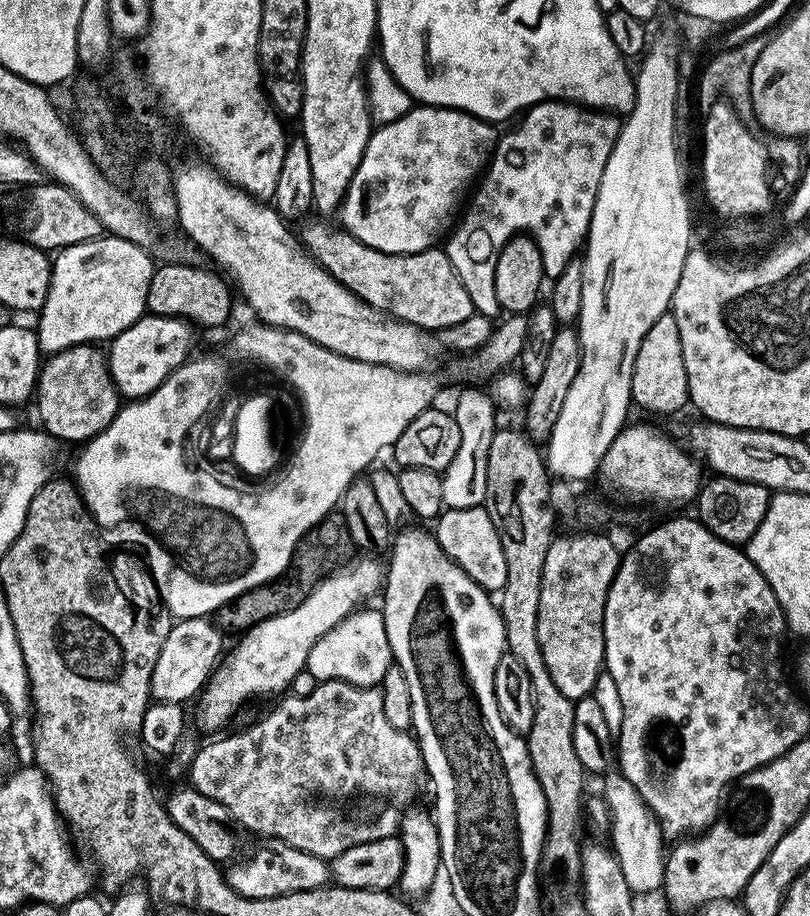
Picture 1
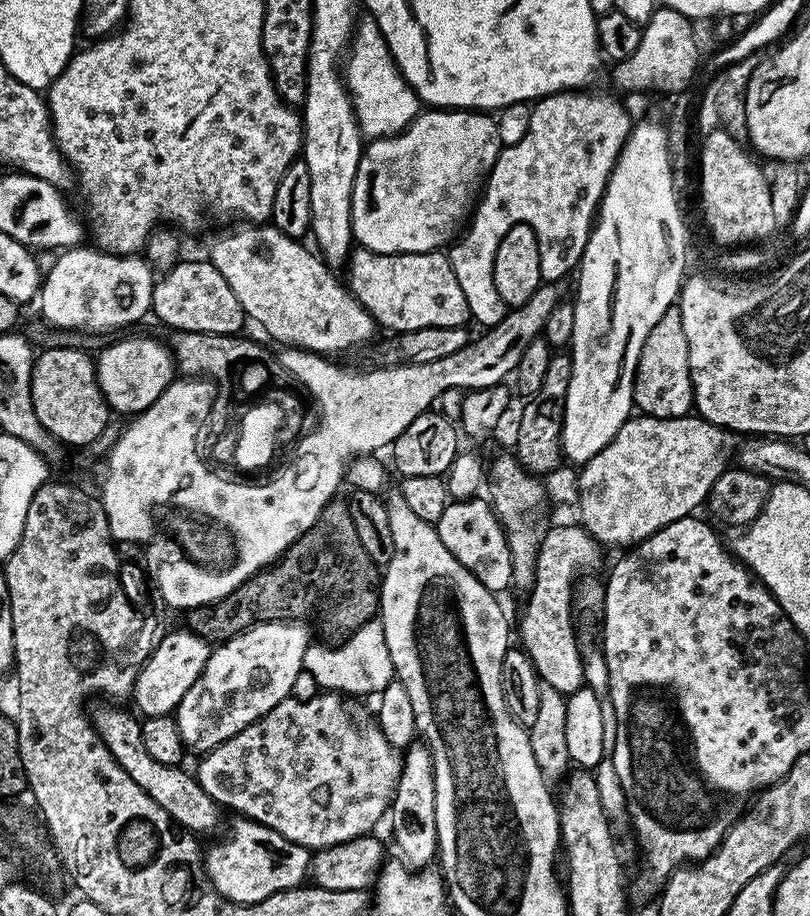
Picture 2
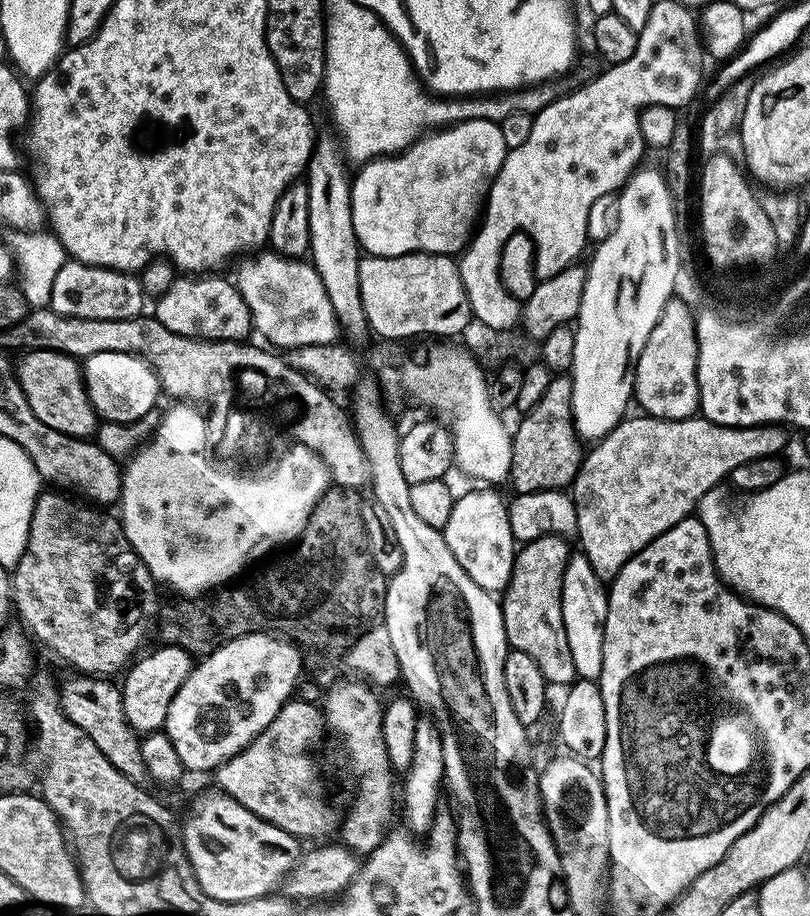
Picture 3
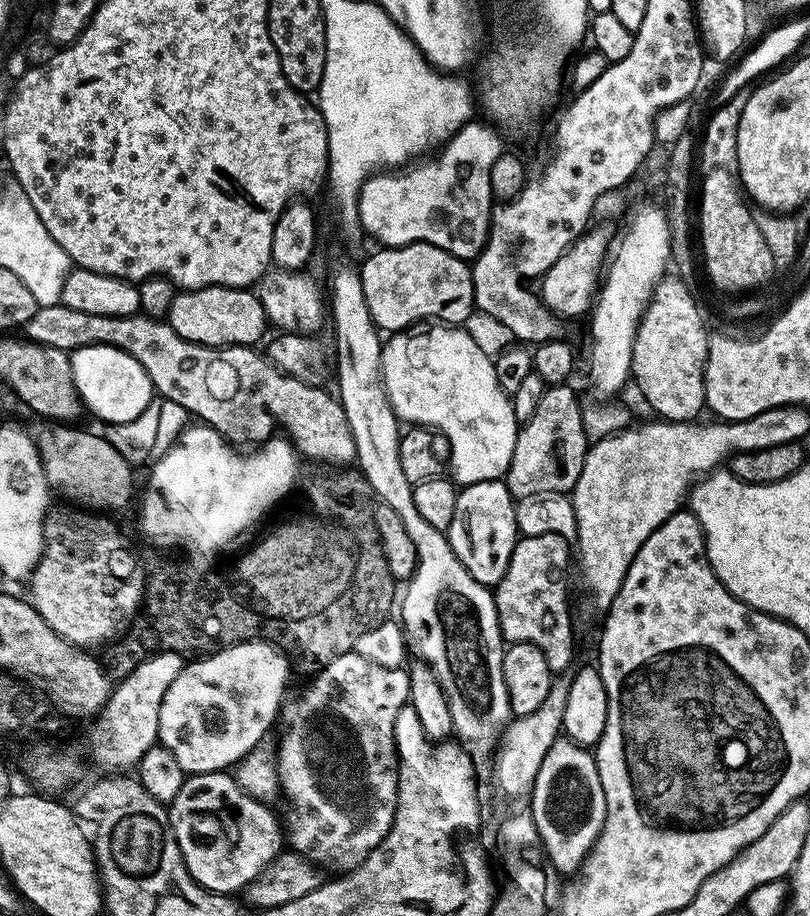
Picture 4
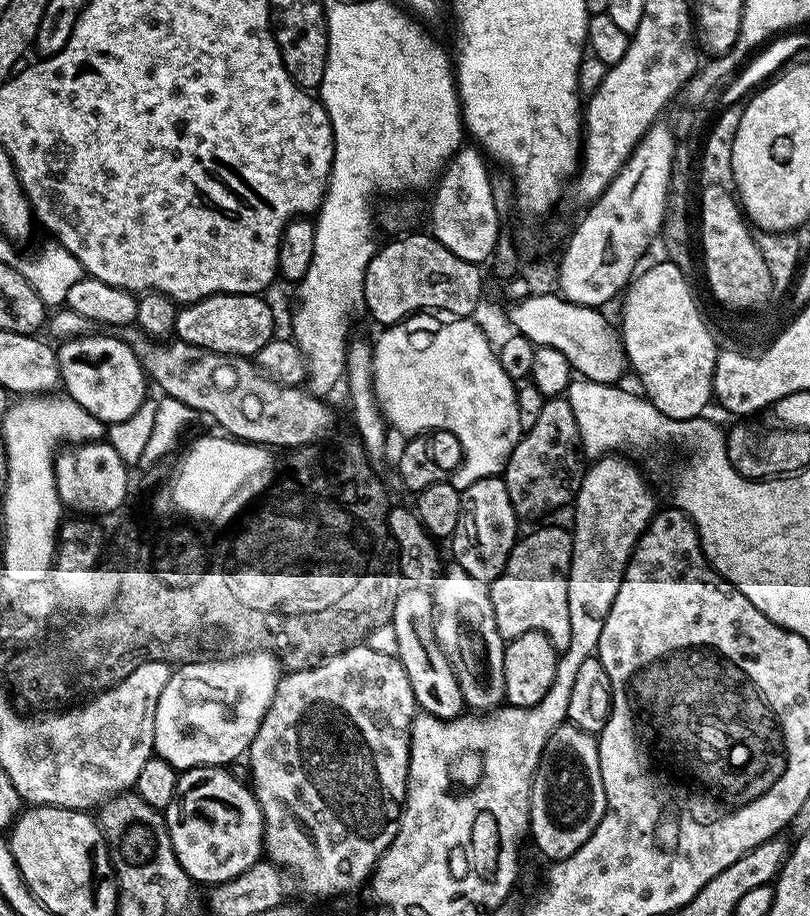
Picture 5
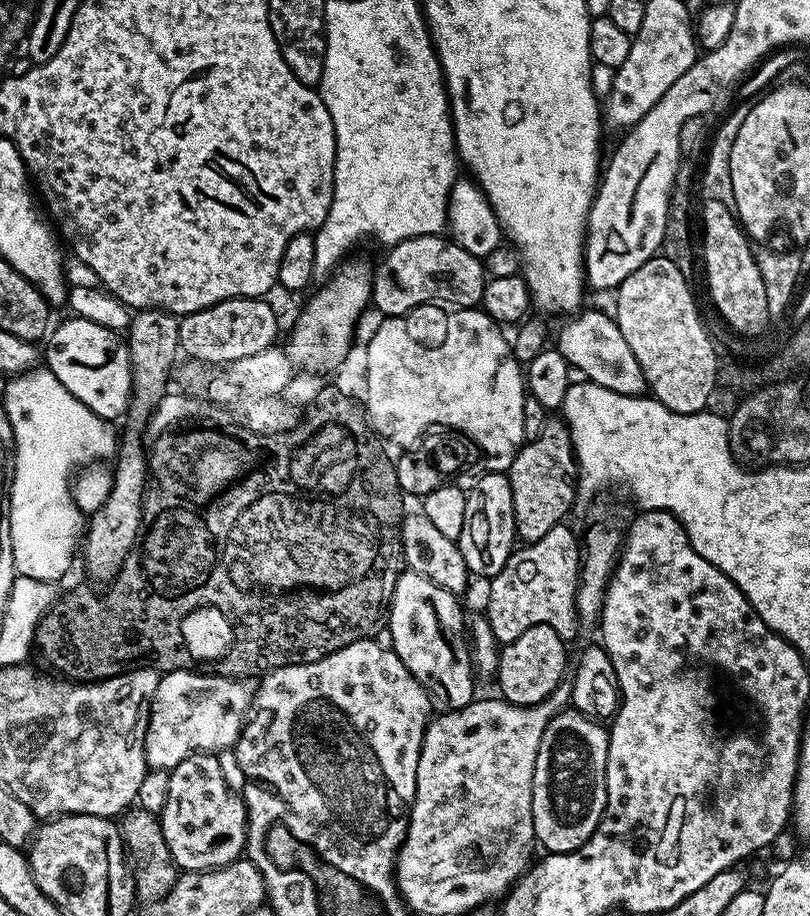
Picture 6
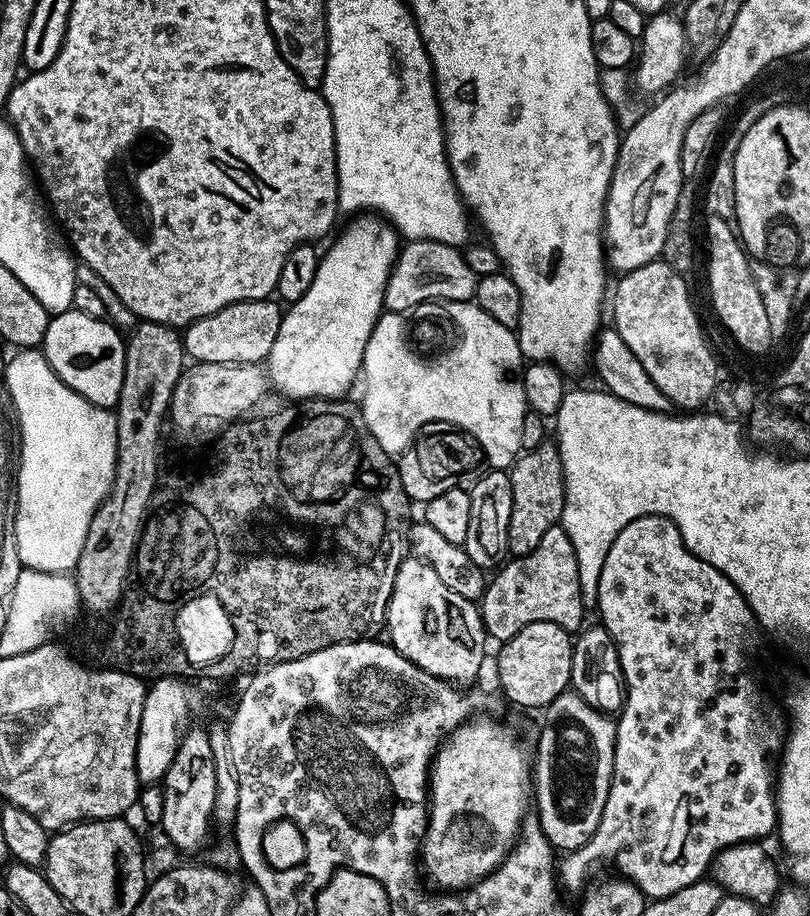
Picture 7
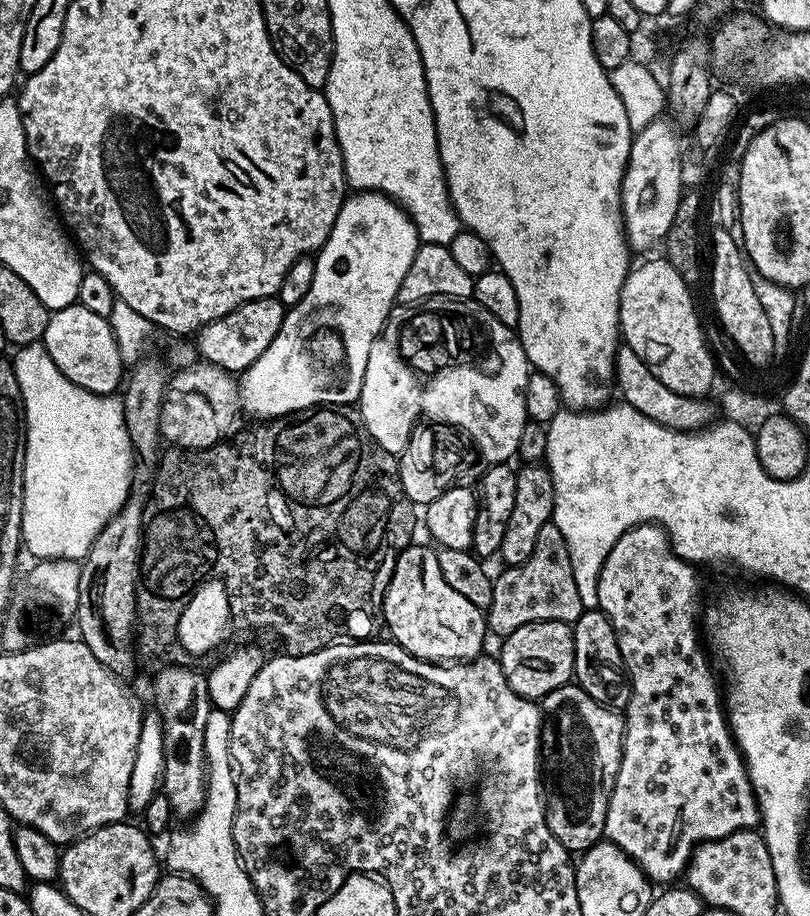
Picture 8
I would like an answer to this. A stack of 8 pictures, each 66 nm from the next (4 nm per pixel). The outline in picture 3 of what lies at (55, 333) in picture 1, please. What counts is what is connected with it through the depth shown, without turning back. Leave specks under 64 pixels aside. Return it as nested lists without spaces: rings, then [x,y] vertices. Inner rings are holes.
[[[69,259],[54,279],[50,307],[63,316],[82,318],[134,318],[145,311],[146,297],[133,273],[99,268]]]

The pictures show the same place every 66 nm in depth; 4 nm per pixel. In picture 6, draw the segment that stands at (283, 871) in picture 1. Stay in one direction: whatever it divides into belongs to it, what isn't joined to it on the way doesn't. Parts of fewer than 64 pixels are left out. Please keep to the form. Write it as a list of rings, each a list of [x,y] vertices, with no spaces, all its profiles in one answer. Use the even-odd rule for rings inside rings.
[[[195,751],[182,762],[178,762],[178,766],[170,769],[168,777],[170,798],[166,798],[166,806],[158,813],[158,819],[162,826],[162,838],[166,838],[166,846],[177,869],[186,872],[209,872],[241,859],[248,843],[248,809],[245,808],[243,799],[226,786],[219,755]]]

